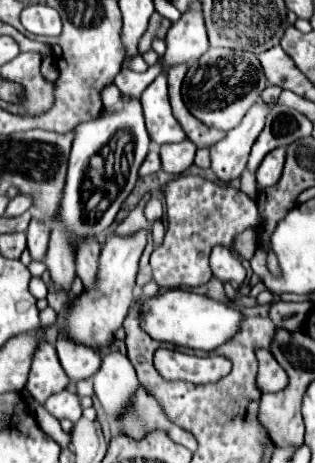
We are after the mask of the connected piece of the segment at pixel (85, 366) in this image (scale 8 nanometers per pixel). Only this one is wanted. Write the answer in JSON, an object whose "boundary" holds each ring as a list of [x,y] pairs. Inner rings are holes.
{"boundary":[[[65,330],[59,332],[57,338],[57,356],[59,362],[65,370],[65,374],[77,382],[77,380],[85,380],[91,378],[91,374],[95,374],[101,366],[101,352],[93,346],[85,346],[79,342],[73,342]]]}

